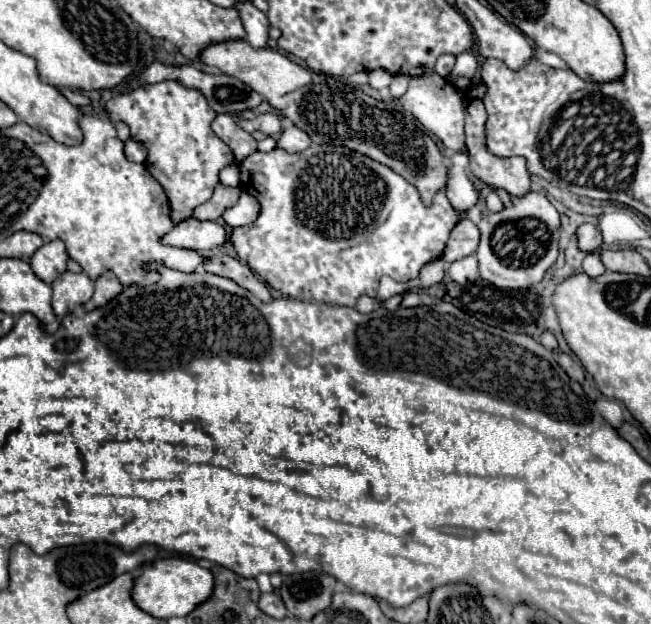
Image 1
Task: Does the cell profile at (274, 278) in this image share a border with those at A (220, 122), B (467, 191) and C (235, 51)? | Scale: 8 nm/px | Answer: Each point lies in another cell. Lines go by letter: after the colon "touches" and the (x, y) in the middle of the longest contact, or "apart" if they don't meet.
A: touches (247, 156)
B: touches (452, 204)
C: touches (385, 166)

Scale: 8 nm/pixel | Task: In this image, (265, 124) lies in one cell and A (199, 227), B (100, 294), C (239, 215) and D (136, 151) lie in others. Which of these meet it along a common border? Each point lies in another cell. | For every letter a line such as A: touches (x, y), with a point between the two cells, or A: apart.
A: apart
B: apart
C: apart
D: apart

